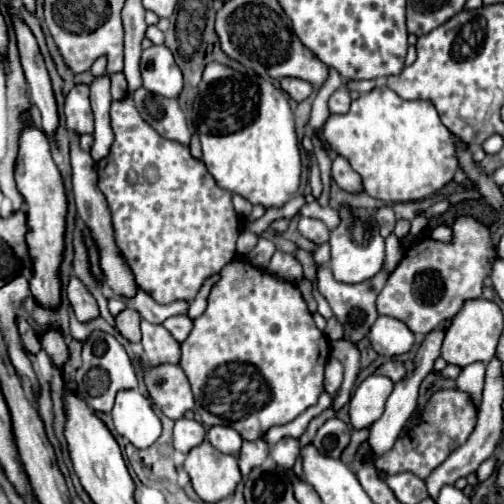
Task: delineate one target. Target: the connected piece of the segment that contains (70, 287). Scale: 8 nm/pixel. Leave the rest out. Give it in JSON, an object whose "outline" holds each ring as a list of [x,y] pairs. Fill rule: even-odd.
{"outline":[[[70,275],[68,279],[68,285],[66,285],[66,297],[76,313],[76,317],[80,321],[90,321],[94,317],[98,317],[98,305],[96,305],[96,299],[88,293],[88,289],[84,287],[84,283],[76,277],[76,275]]]}

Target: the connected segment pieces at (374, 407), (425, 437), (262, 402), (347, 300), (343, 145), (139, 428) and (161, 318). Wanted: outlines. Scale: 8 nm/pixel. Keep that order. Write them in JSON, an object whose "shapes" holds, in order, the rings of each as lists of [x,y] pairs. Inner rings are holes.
{"shapes":[[[[384,375],[366,377],[352,393],[350,399],[350,423],[354,429],[372,425],[382,413],[394,383]]],[[[436,391],[428,403],[420,409],[420,423],[410,425],[410,429],[398,437],[394,447],[376,459],[376,469],[386,475],[412,471],[420,479],[426,479],[444,459],[460,445],[466,443],[476,425],[476,407],[466,393],[460,391]]],[[[240,259],[228,263],[220,275],[220,281],[210,291],[206,311],[194,319],[194,329],[188,341],[181,345],[179,365],[190,381],[196,399],[194,409],[200,413],[204,425],[232,425],[243,440],[256,441],[262,439],[270,427],[286,425],[310,405],[316,405],[324,393],[324,367],[330,357],[330,343],[314,325],[308,303],[294,283]]],[[[324,265],[318,269],[318,291],[326,297],[326,301],[330,303],[336,319],[340,321],[340,325],[344,327],[344,335],[348,341],[352,343],[358,343],[362,341],[364,337],[368,337],[370,333],[370,327],[374,325],[374,321],[378,319],[378,313],[376,313],[376,299],[384,287],[388,279],[388,273],[382,269],[376,277],[368,279],[368,281],[362,281],[362,283],[356,283],[356,285],[348,285],[348,283],[340,283],[332,277],[332,271]]],[[[374,87],[370,93],[362,93],[356,101],[352,101],[348,113],[330,115],[324,123],[322,137],[336,153],[350,161],[352,169],[362,177],[362,189],[370,197],[386,203],[418,201],[430,197],[434,191],[440,191],[458,171],[458,149],[468,147],[458,135],[446,129],[432,101],[406,101],[388,87]]],[[[138,389],[118,393],[110,415],[114,419],[116,431],[138,449],[150,447],[162,433],[160,419]]],[[[136,287],[136,295],[122,297],[128,307],[136,309],[142,319],[150,323],[164,323],[168,317],[174,315],[186,315],[188,313],[188,301],[178,301],[178,305],[158,305],[144,289]]]]}

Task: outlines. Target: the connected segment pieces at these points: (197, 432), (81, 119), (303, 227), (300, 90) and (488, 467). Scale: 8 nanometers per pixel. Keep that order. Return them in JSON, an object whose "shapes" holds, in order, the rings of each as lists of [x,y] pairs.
{"shapes":[[[[180,417],[174,421],[174,447],[180,453],[188,453],[188,449],[200,445],[200,441],[204,441],[206,431],[202,427],[202,423],[198,423],[196,419],[188,419],[188,417]]],[[[86,83],[74,85],[66,95],[64,117],[66,117],[66,129],[70,133],[76,133],[76,135],[94,133],[94,113],[90,109]]],[[[300,217],[300,223],[298,223],[298,229],[300,229],[300,233],[304,235],[304,237],[308,237],[308,239],[316,239],[316,243],[320,245],[320,243],[324,243],[326,239],[328,239],[328,229],[326,229],[326,225],[322,223],[322,221],[318,221],[318,219],[308,219],[308,217]]],[[[284,77],[280,79],[280,87],[294,99],[294,101],[304,101],[310,93],[312,93],[312,85],[304,79],[292,79],[292,77]]],[[[490,457],[484,461],[479,468],[476,470],[476,475],[478,477],[478,485],[486,480],[493,472],[495,472],[497,467],[497,462],[494,457]]]]}

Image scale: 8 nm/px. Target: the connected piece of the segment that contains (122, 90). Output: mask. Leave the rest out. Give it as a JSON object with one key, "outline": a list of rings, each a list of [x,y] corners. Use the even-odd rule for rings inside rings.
{"outline":[[[114,73],[110,75],[110,81],[112,81],[112,99],[118,101],[118,99],[124,99],[128,95],[128,81],[124,77],[124,73]]]}

